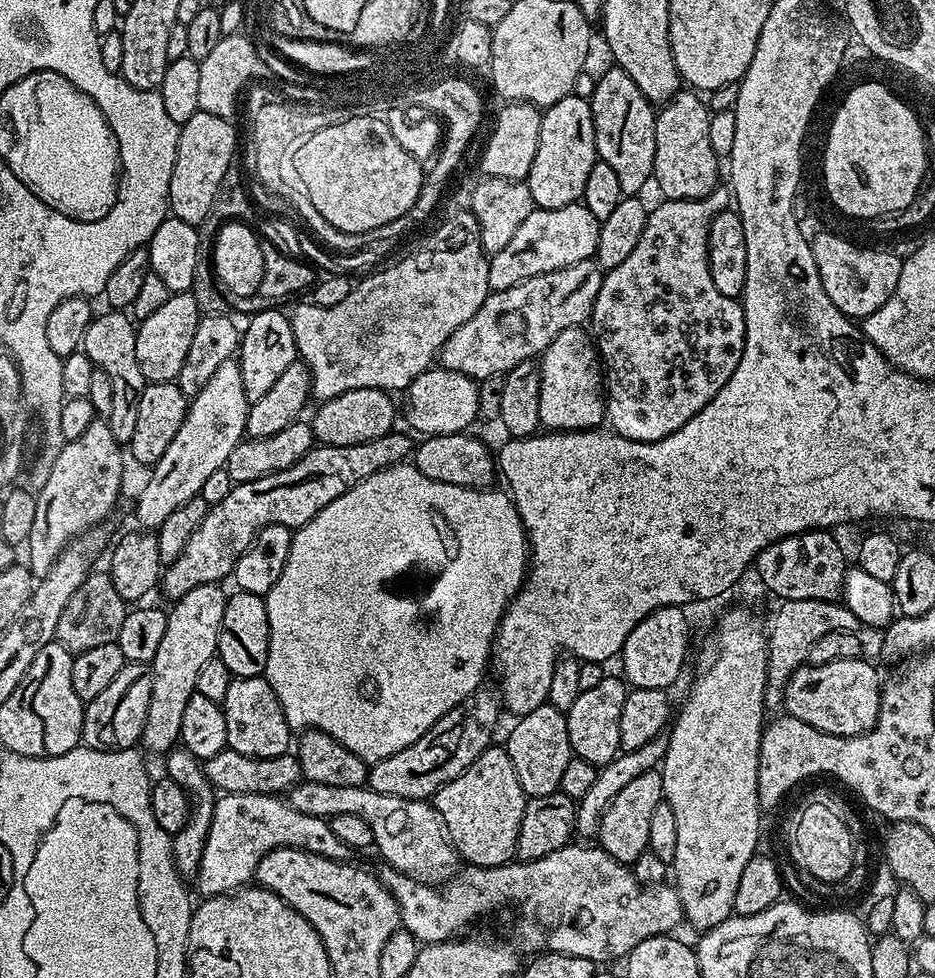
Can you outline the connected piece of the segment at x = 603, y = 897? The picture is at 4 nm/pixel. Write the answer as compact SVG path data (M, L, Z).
M569 842L564 847L554 850L554 854L546 854L542 858L534 858L533 860L517 859L515 862L509 862L502 866L494 866L493 868L474 868L464 866L453 875L452 879L447 881L443 886L433 886L423 884L409 876L401 876L398 870L387 866L379 869L378 875L380 883L387 888L388 892L396 900L396 905L400 907L400 922L405 930L410 934L414 934L414 938L420 941L421 945L433 944L434 942L442 942L450 940L461 935L460 932L467 926L471 920L476 920L479 916L484 916L487 912L492 912L495 908L500 908L503 904L513 904L516 907L516 932L520 935L520 940L528 948L537 948L537 953L543 954L546 952L561 952L562 954L570 954L578 958L586 958L593 962L601 962L600 960L616 960L624 958L629 952L634 950L643 939L648 939L651 936L666 936L675 933L676 927L679 924L685 923L684 911L682 910L682 902L678 898L675 887L671 883L661 882L659 884L649 884L647 886L637 882L636 876L627 864L620 864L614 858L610 858L610 854L606 854L604 849L599 846L593 848L583 848L582 845L576 844L580 842Z

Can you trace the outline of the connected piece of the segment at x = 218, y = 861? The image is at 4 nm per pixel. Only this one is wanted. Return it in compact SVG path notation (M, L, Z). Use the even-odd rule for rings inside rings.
M229 792L221 795L214 806L206 848L202 850L202 862L194 877L199 895L204 898L227 896L245 887L255 877L258 862L275 848L297 848L341 862L350 856L346 842L334 838L334 830L330 830L325 817L302 814L302 810L294 810L294 806L280 796Z

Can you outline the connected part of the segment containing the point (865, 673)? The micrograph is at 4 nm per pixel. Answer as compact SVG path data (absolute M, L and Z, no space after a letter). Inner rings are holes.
M867 659L839 660L838 662L826 662L825 664L802 665L786 682L784 687L783 711L787 715L806 722L806 726L814 726L826 734L835 736L857 736L863 732L869 732L876 725L878 710L880 709L880 690L882 676L876 673L872 664L867 664Z

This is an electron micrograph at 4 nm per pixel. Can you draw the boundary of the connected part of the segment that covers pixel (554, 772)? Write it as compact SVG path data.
M546 702L538 706L538 710L530 710L530 714L519 717L515 723L508 732L506 747L525 797L554 794L560 787L566 766L574 759L567 715Z

